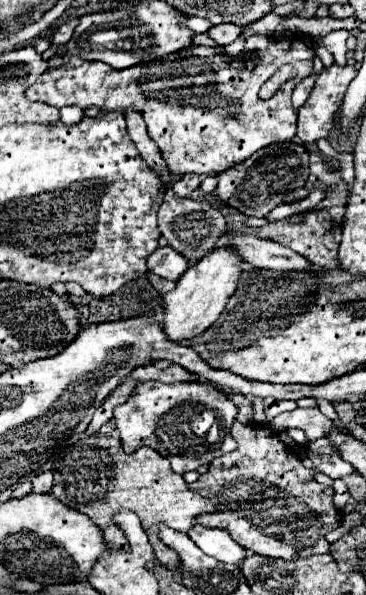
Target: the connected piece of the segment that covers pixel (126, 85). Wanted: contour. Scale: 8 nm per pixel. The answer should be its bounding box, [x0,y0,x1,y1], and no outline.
[25,35,313,175]

